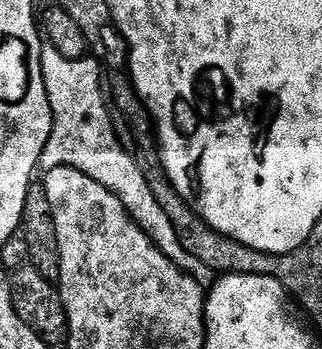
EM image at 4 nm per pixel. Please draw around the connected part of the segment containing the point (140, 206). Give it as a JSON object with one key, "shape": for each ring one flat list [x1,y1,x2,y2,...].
{"shape":[[50,46,43,49,43,77,45,90,49,94,51,107,51,133,49,142,45,142,43,153,39,159,38,171,46,174,58,168,76,168,81,174,89,174,93,182,101,182,105,190,109,190,125,206,125,210,139,223,141,230,150,236,154,244,173,261,182,272,188,272,194,280,207,286,212,283,213,273,205,262,193,258,185,246,181,246,181,238,177,238,177,230,169,223,169,217,157,198,153,198,153,190,149,190,149,182,145,182,145,174,141,174,141,166,133,162,133,154,125,150,115,132,115,121,109,107,105,91,105,76,98,59,84,58,70,60]]}

